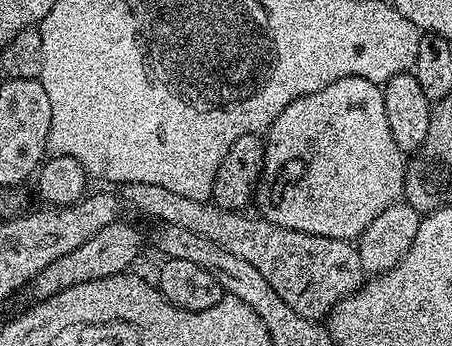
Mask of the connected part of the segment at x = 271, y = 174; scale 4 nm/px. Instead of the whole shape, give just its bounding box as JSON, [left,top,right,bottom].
[256,77,405,240]

